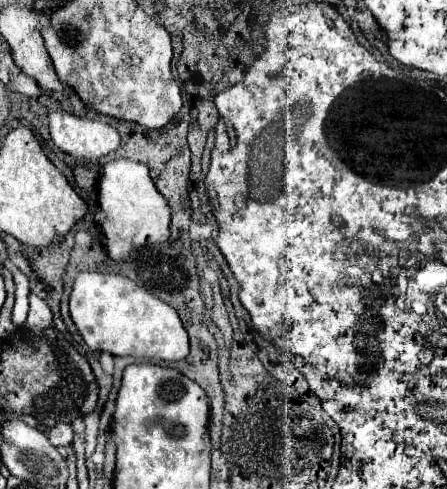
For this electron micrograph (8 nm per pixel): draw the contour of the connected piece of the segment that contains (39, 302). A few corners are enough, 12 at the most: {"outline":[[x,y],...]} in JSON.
{"outline":[[30,294],[24,328],[44,334],[52,326],[50,306]]}

